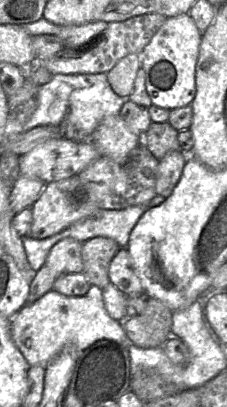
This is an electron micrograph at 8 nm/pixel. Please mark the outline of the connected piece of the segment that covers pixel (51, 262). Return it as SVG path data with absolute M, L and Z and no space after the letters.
M64 238L48 253L45 265L55 278L83 272L82 243L73 238Z

